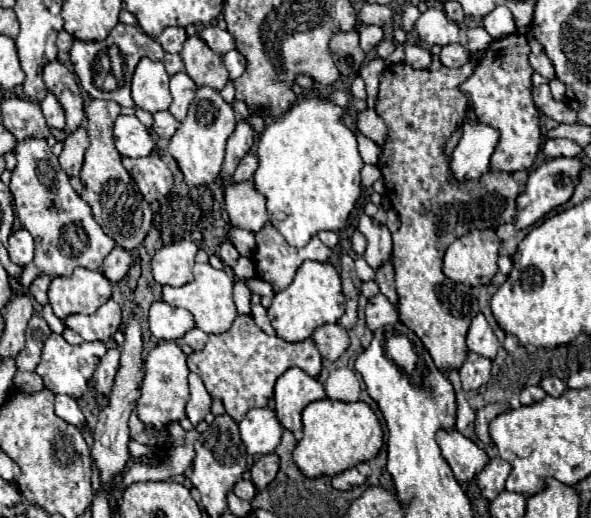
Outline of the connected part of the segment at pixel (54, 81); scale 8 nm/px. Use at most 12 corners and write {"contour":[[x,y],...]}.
{"contour":[[59,60],[45,64],[43,82],[67,114],[63,132],[85,118],[75,74]]}

